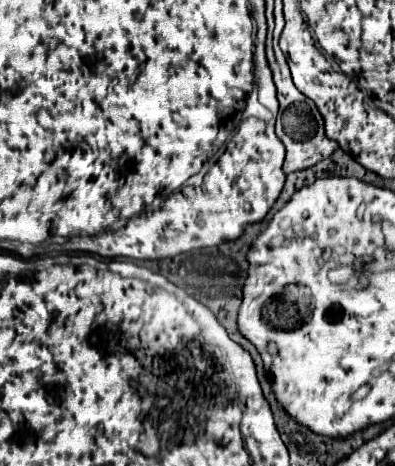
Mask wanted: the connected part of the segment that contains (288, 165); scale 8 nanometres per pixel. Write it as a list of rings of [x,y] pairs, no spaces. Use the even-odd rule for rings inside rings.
[[[306,109],[300,115],[278,117],[276,135],[286,147],[284,173],[308,169],[318,161],[330,157],[332,151],[338,147],[336,141],[330,141],[324,135],[322,117],[308,115]]]

